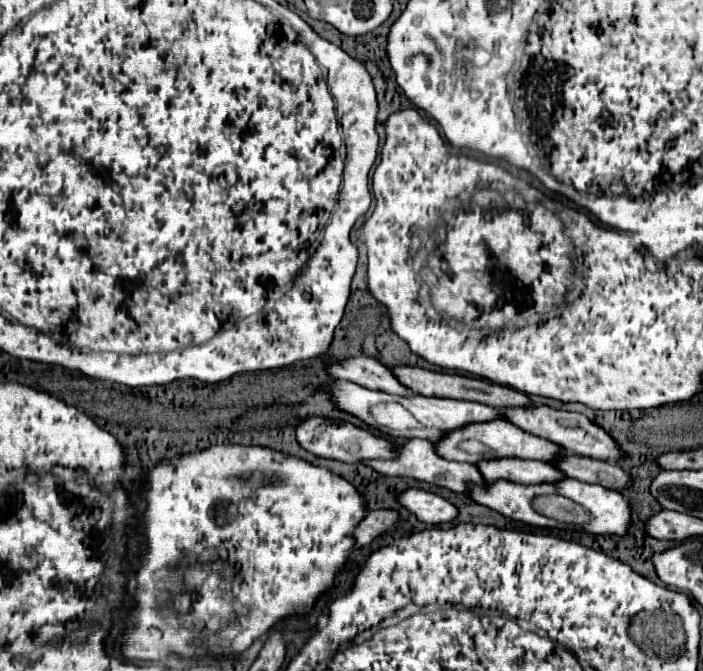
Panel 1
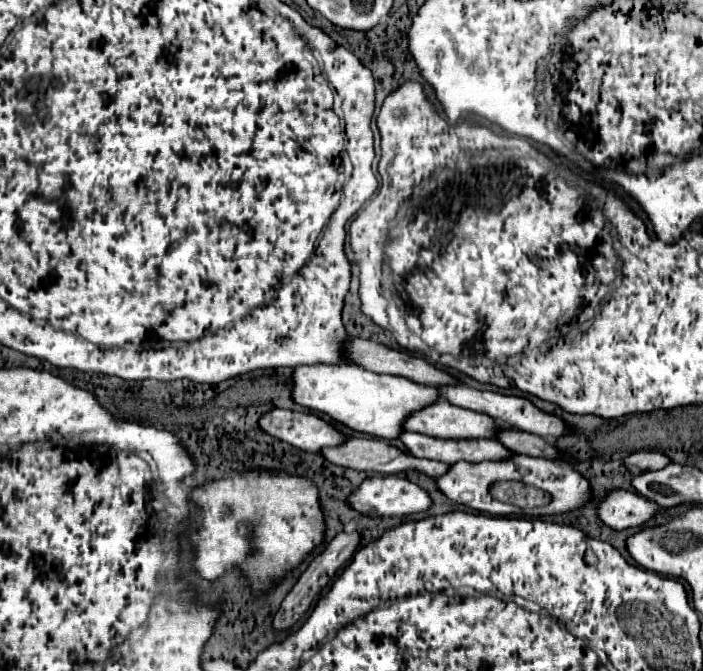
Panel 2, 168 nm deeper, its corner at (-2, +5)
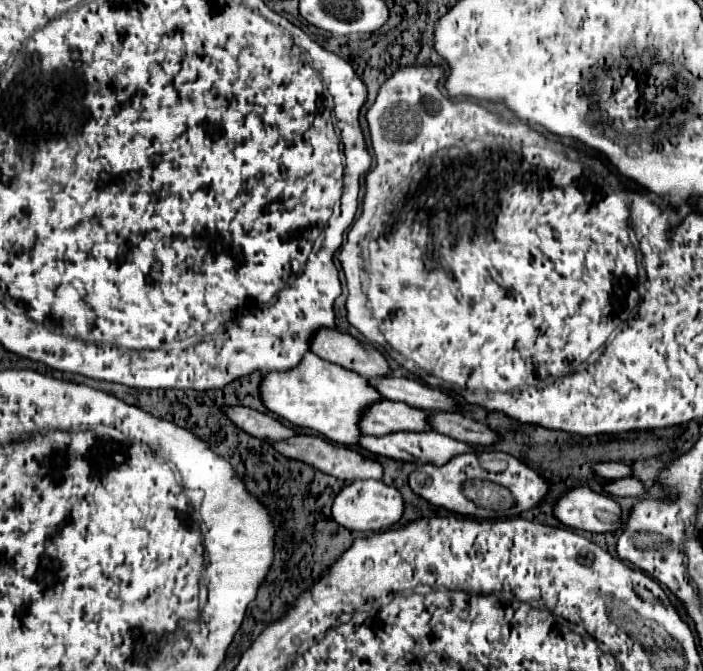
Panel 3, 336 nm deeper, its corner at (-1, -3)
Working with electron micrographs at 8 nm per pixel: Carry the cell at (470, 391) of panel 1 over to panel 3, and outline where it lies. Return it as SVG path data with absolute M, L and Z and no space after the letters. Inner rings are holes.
M317 329L311 339L311 351L321 359L331 361L339 367L351 369L367 379L391 373L385 357L367 343L357 341L349 333L339 333L337 329Z

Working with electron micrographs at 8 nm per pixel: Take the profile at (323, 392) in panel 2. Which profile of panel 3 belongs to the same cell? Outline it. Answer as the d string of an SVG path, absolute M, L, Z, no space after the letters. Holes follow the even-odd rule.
M313 351L303 355L301 363L295 365L291 371L263 373L259 385L259 397L269 411L289 421L293 427L317 431L327 439L347 447L355 445L361 435L359 431L361 411L367 405L381 399L381 395L373 387L369 387L365 377L339 365L327 363Z

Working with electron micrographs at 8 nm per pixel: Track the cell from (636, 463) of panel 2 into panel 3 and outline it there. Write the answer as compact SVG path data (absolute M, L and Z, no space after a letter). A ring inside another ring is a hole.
M597 463L593 465L593 473L603 477L605 481L615 481L621 477L631 477L631 467L625 463Z

